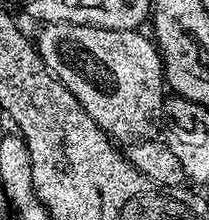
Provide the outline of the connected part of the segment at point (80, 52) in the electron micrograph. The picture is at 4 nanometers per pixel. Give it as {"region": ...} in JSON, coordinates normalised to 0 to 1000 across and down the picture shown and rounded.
{"region":[[[220,105],[191,136],[167,159],[167,209],[220,314],[340,405],[378,477],[416,495],[507,614],[545,636],[651,641],[737,609],[732,573],[756,573],[799,414],[770,241],[708,155],[354,105]]]}

